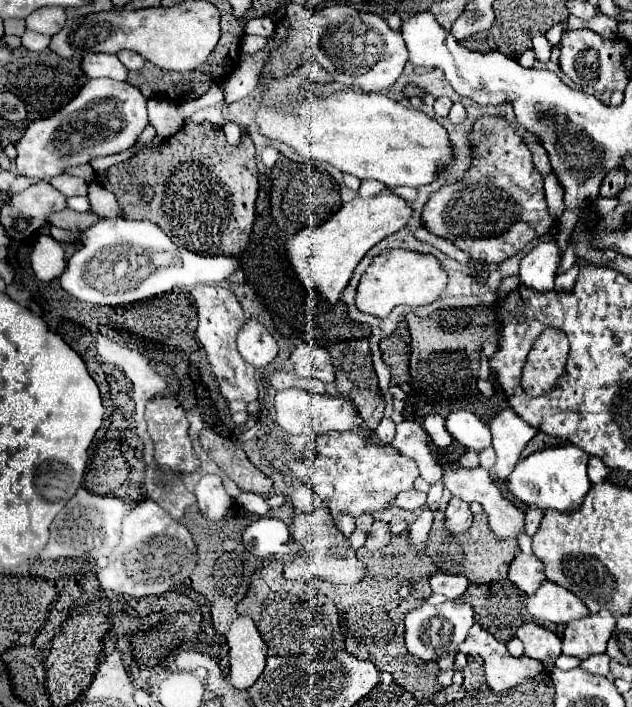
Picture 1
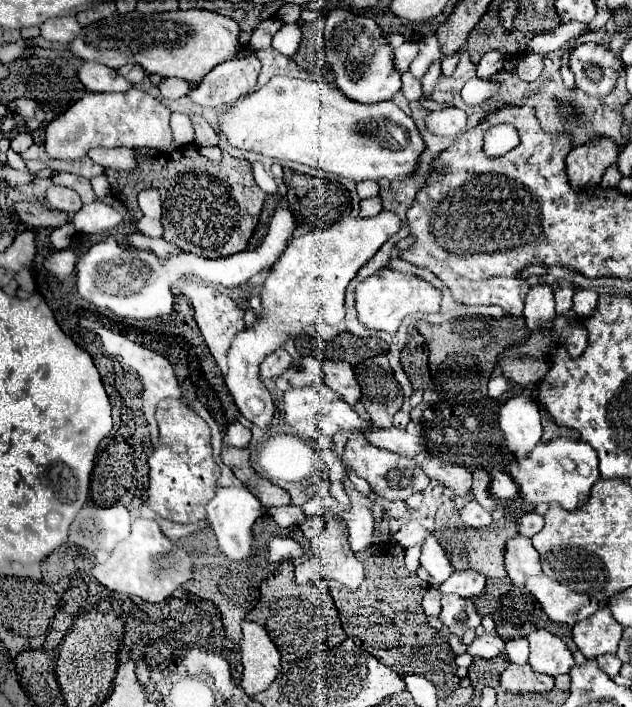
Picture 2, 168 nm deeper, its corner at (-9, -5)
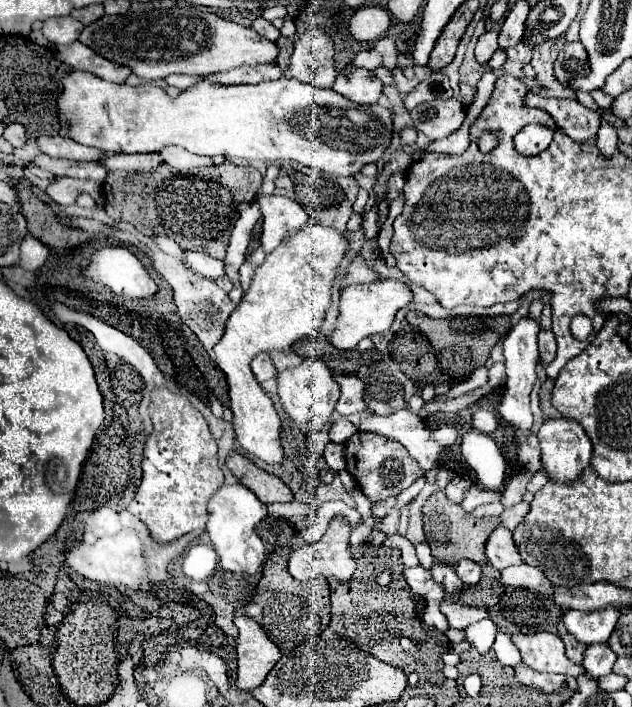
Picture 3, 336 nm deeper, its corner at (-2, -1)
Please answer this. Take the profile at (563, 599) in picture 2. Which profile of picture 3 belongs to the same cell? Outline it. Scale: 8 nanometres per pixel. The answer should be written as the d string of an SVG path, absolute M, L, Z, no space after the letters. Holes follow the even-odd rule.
M520 564L520 566L510 566L502 570L502 584L510 588L534 588L534 584L542 578L542 570L536 570L534 566Z

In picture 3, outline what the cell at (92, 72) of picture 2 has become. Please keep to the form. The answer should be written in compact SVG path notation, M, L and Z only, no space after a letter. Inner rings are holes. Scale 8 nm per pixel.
M80 70L70 72L62 84L64 90L56 102L56 110L60 124L70 126L66 136L84 146L94 146L106 152L158 152L166 144L174 144L200 156L222 154L228 158L264 162L290 160L334 176L356 176L364 164L376 164L382 158L394 134L390 108L380 104L358 106L332 88L318 88L294 78L242 86L212 86L210 82L198 82L196 86L184 90L178 98L170 98L154 84L146 84L146 90L140 92L128 84L114 84Z

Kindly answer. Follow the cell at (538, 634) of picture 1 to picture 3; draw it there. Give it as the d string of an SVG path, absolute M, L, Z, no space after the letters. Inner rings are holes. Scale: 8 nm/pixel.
M514 634L512 640L520 648L522 662L538 672L558 672L566 676L578 676L584 672L582 666L576 666L566 658L564 642L556 634Z

